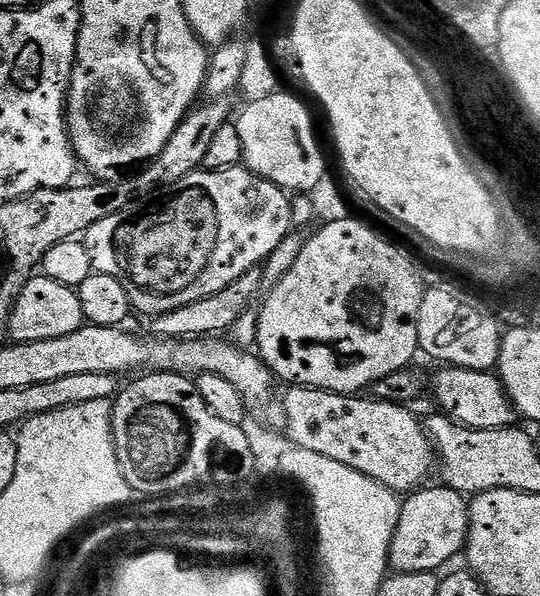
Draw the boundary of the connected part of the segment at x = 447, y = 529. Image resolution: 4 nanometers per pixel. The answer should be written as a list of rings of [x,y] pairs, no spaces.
[[[437,483],[434,489],[422,487],[404,498],[398,529],[389,555],[392,568],[398,573],[437,573],[444,570],[452,557],[462,556],[469,544],[469,501],[466,494]]]

